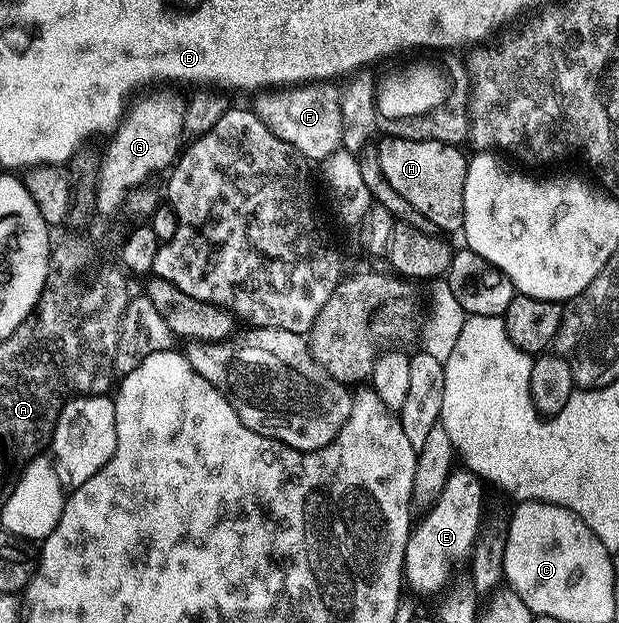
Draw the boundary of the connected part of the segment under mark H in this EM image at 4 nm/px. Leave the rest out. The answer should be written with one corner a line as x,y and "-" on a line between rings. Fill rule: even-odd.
383,135
376,144
380,170
384,170
388,186
392,186
392,190
396,190
396,194
400,194
400,198
405,198
415,210
420,210
420,214
424,214
424,218
428,218
428,222
432,222
432,226
439,233
457,233
464,222
464,178
468,156
462,151
457,144
445,144
439,140
409,140
388,135

